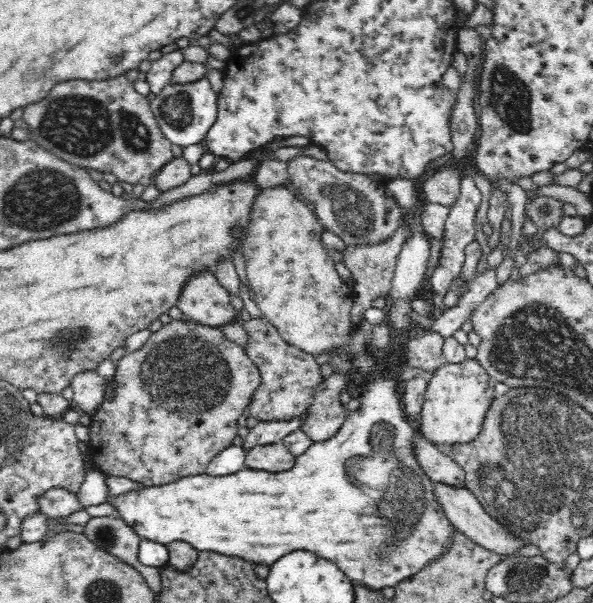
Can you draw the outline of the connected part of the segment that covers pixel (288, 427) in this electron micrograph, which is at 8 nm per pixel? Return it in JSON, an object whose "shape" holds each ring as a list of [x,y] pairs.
{"shape":[[[304,412],[300,416],[294,416],[292,420],[282,420],[282,422],[279,420],[272,422],[268,422],[267,420],[264,422],[260,421],[249,430],[249,434],[244,438],[244,451],[248,453],[257,445],[283,443],[285,436],[301,428],[301,420],[306,415],[309,414]]]}

